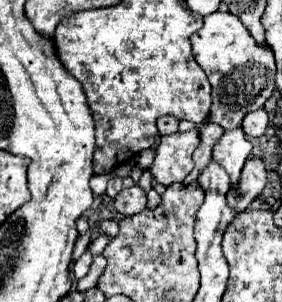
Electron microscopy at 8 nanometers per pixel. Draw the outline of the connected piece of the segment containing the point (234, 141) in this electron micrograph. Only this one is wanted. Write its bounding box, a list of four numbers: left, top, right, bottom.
[214,128,252,190]

